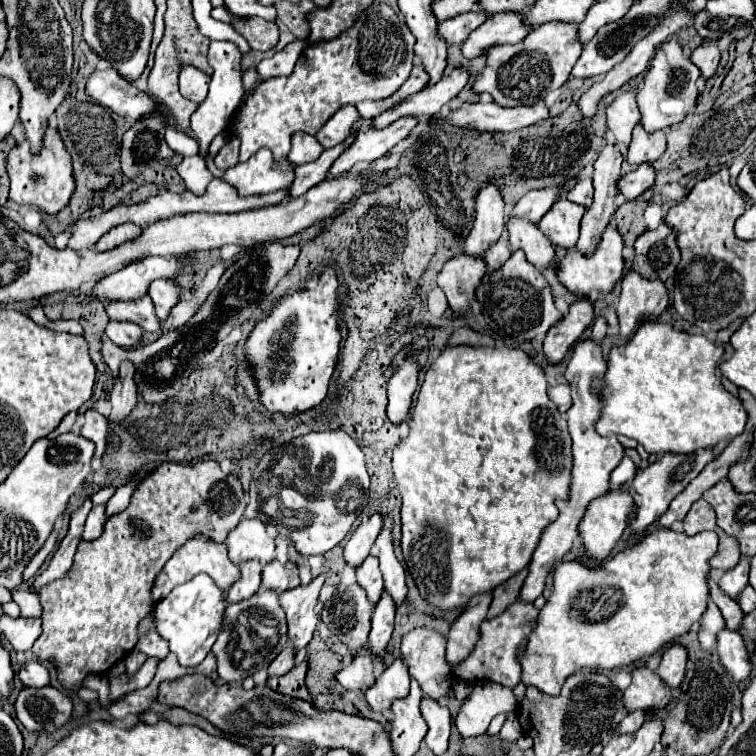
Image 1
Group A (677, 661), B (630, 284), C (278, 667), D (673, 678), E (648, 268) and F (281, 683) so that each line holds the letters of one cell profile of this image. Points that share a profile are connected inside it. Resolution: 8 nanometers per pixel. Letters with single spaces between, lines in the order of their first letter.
A D
B
C
E
F

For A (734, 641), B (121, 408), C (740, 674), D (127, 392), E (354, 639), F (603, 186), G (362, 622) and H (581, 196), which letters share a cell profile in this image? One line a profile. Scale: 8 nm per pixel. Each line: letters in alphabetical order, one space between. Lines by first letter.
A C
B D
E G
F
H

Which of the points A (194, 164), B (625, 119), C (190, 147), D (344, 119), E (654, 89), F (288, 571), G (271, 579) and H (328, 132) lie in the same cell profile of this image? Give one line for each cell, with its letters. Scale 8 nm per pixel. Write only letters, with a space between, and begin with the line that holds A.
A
B
C
D H
E
F G

